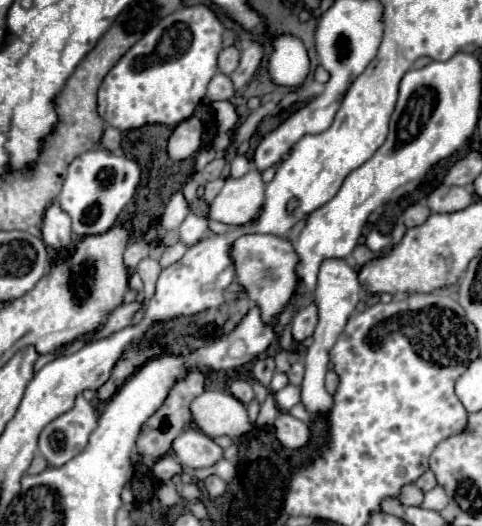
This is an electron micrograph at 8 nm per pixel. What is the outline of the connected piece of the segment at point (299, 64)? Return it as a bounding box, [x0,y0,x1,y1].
[268,34,310,88]

